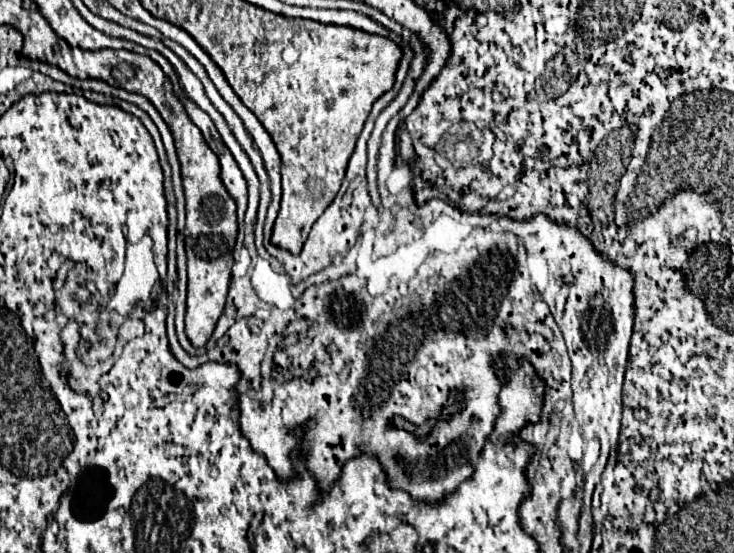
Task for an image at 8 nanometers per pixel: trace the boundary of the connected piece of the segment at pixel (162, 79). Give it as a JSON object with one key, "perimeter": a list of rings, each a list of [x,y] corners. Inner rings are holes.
{"perimeter":[[[111,50],[111,86],[125,88],[129,92],[143,94],[159,110],[163,120],[173,132],[177,156],[181,162],[181,178],[187,202],[187,224],[185,224],[185,252],[187,252],[187,314],[185,314],[185,334],[193,346],[205,346],[211,338],[217,318],[223,312],[231,266],[233,248],[237,240],[237,206],[231,194],[221,182],[221,164],[213,150],[201,136],[201,130],[189,120],[183,104],[173,94],[171,80],[165,76],[161,66],[149,56],[135,54],[129,50]]]}

